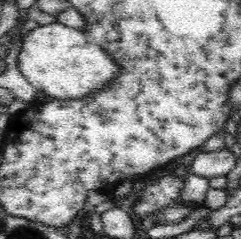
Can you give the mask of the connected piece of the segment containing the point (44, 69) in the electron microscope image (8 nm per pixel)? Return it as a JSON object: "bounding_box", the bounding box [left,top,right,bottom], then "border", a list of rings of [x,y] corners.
{"bounding_box":[18,22,120,99],"border":[[[59,22],[40,25],[22,38],[18,68],[37,91],[43,91],[54,99],[82,99],[94,91],[102,91],[120,73],[116,61],[96,38],[84,30]]]}

